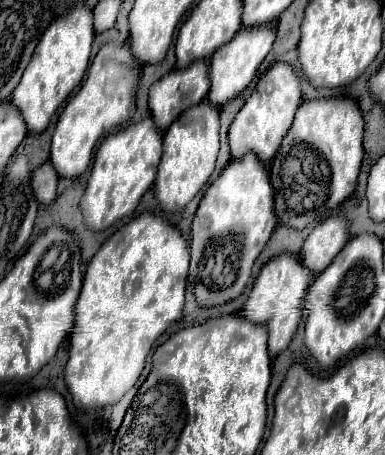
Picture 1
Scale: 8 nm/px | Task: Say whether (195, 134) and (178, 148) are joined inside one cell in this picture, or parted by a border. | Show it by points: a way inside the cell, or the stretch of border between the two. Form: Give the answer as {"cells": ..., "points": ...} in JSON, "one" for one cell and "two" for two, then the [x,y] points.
{"cells":"one","points":[[192,142]]}

